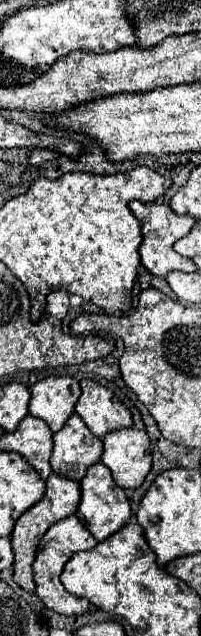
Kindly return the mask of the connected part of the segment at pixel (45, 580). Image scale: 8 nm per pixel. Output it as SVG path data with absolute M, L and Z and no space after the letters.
M68 516L60 522L56 522L42 536L42 540L38 544L38 554L34 560L34 582L36 582L36 594L46 608L50 608L58 614L64 614L64 616L78 616L88 610L88 602L84 598L76 598L70 592L66 592L66 588L60 582L60 574L72 554L76 554L80 550L92 550L92 546L96 546L94 536L84 528L84 524L76 516Z

